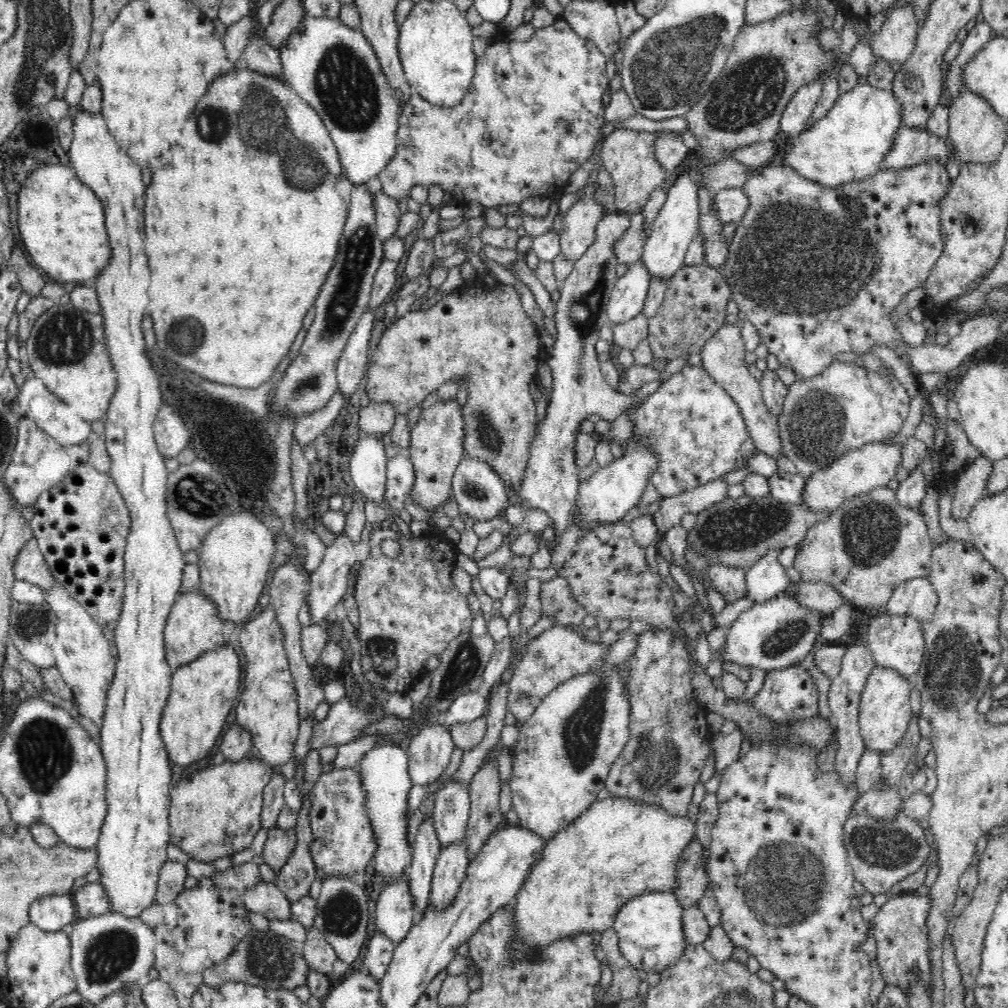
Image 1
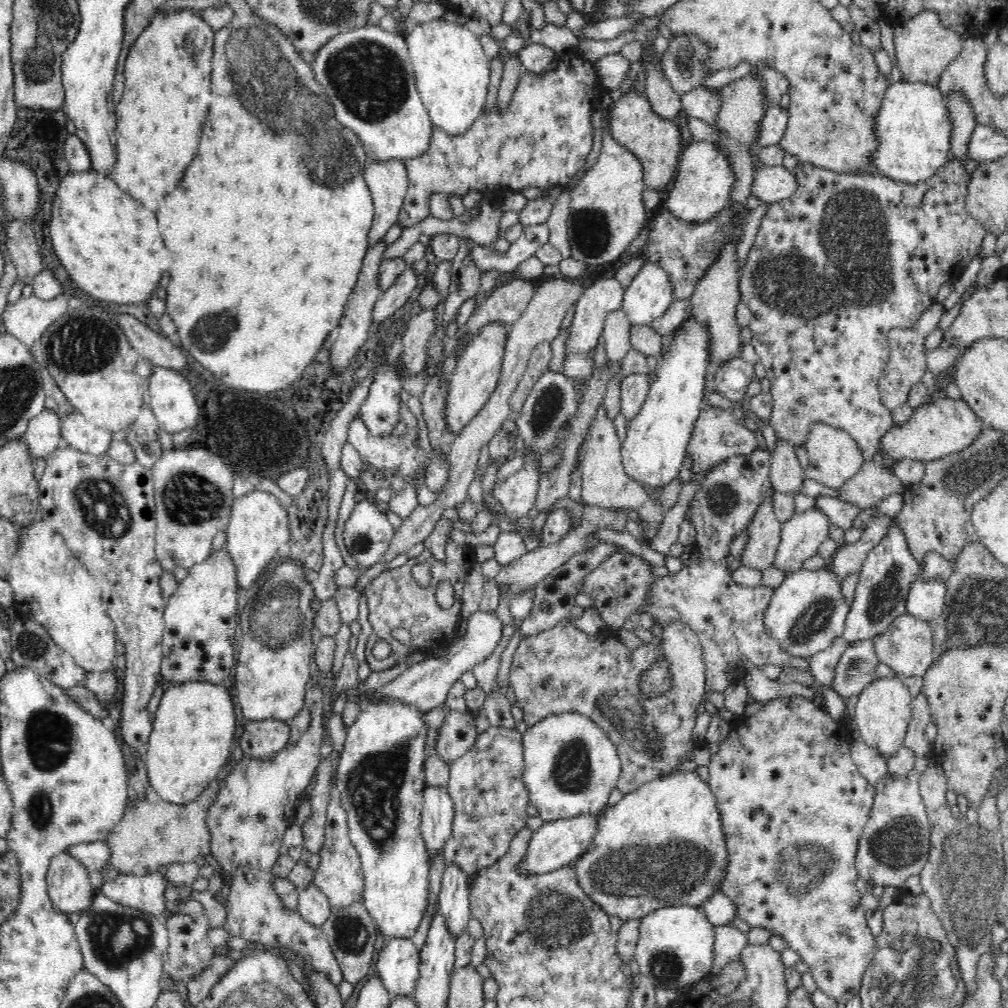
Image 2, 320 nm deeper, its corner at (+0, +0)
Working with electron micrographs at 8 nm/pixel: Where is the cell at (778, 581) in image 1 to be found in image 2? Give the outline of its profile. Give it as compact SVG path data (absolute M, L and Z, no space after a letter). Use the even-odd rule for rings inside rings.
M818 508L794 514L781 524L781 540L772 564L788 573L802 568L804 560L818 554L819 546L829 538L831 524L828 516Z

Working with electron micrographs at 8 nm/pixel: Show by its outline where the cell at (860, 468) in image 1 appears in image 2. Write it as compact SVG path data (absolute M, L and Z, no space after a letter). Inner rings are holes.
M940 398L936 402L929 401L913 411L914 414L906 426L902 428L894 426L882 436L880 446L886 452L886 456L880 467L886 471L893 471L894 464L902 460L933 461L948 456L951 452L958 452L974 441L974 438L985 428L982 419L978 419L978 415L972 412L962 398Z

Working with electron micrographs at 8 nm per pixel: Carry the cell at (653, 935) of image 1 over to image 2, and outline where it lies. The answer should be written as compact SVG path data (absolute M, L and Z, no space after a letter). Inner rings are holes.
M664 905L647 913L638 922L638 942L635 944L635 958L641 975L662 990L703 984L712 975L714 928L699 907Z

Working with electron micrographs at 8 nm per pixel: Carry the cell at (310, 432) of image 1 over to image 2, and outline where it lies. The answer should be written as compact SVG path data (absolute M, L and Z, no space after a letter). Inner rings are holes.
M383 240L367 247L363 266L356 280L354 290L348 296L347 306L344 309L343 317L339 324L340 328L338 328L338 337L333 342L331 351L329 352L329 362L338 374L342 374L346 370L346 367L350 364L350 360L356 356L358 349L366 342L366 338L368 338L368 331L372 325L372 310L374 304L376 304L376 300L382 294L382 290L378 284L379 269L380 262L384 259L386 247L386 243Z

